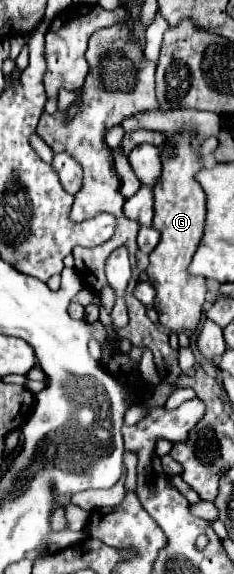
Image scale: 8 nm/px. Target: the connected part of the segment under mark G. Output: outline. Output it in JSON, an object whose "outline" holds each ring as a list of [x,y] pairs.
{"outline":[[[191,128],[177,130],[175,134],[171,134],[169,142],[165,142],[159,148],[163,172],[153,186],[155,192],[153,226],[161,232],[161,242],[157,244],[157,250],[149,254],[147,274],[157,290],[155,310],[159,312],[159,322],[171,332],[197,328],[201,320],[205,292],[207,292],[205,278],[191,276],[187,272],[205,230],[205,192],[195,180],[195,174],[203,170],[203,158],[199,150],[193,148],[191,144],[195,136],[197,132]]]}

